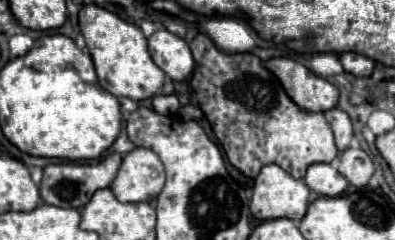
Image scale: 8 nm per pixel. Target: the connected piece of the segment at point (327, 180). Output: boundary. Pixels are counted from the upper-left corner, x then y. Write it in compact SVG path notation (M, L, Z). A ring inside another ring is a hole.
M312 164L304 178L306 186L324 196L340 196L348 188L348 180L334 164Z

